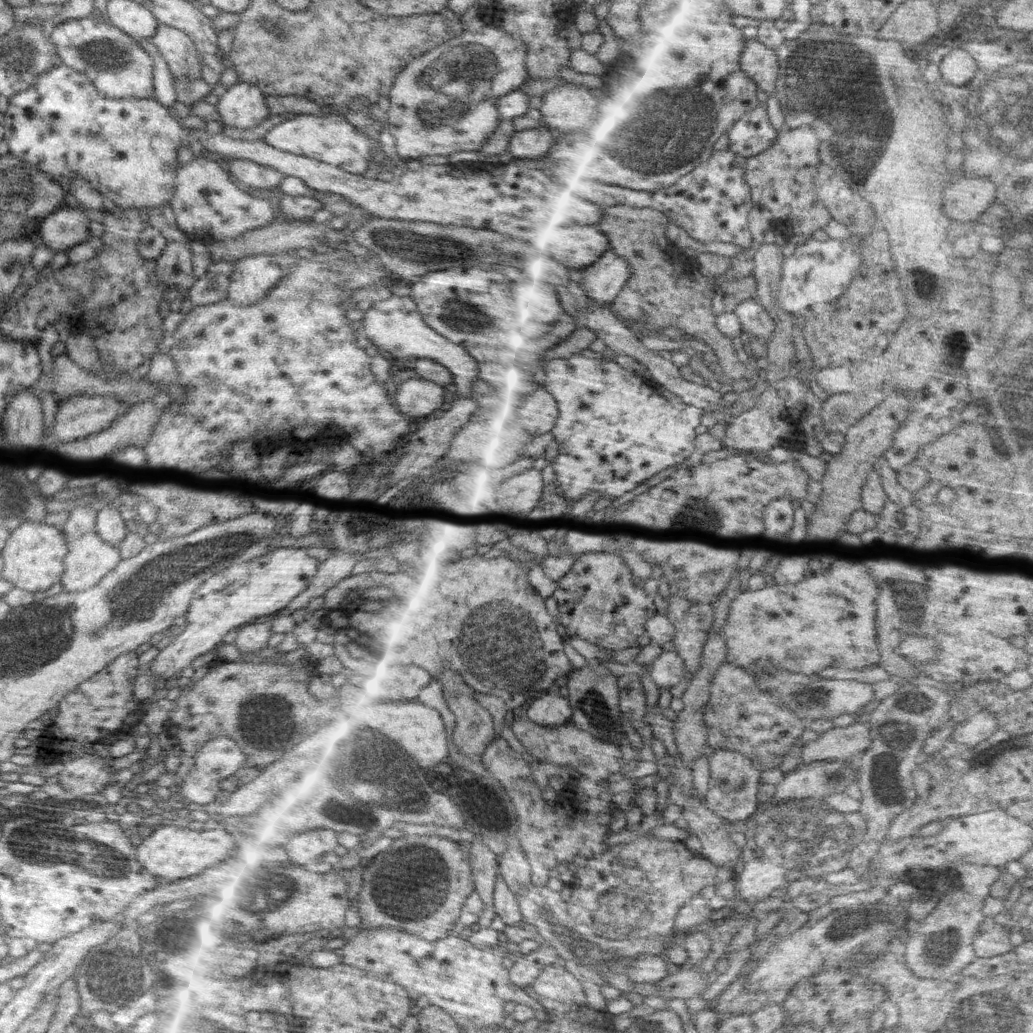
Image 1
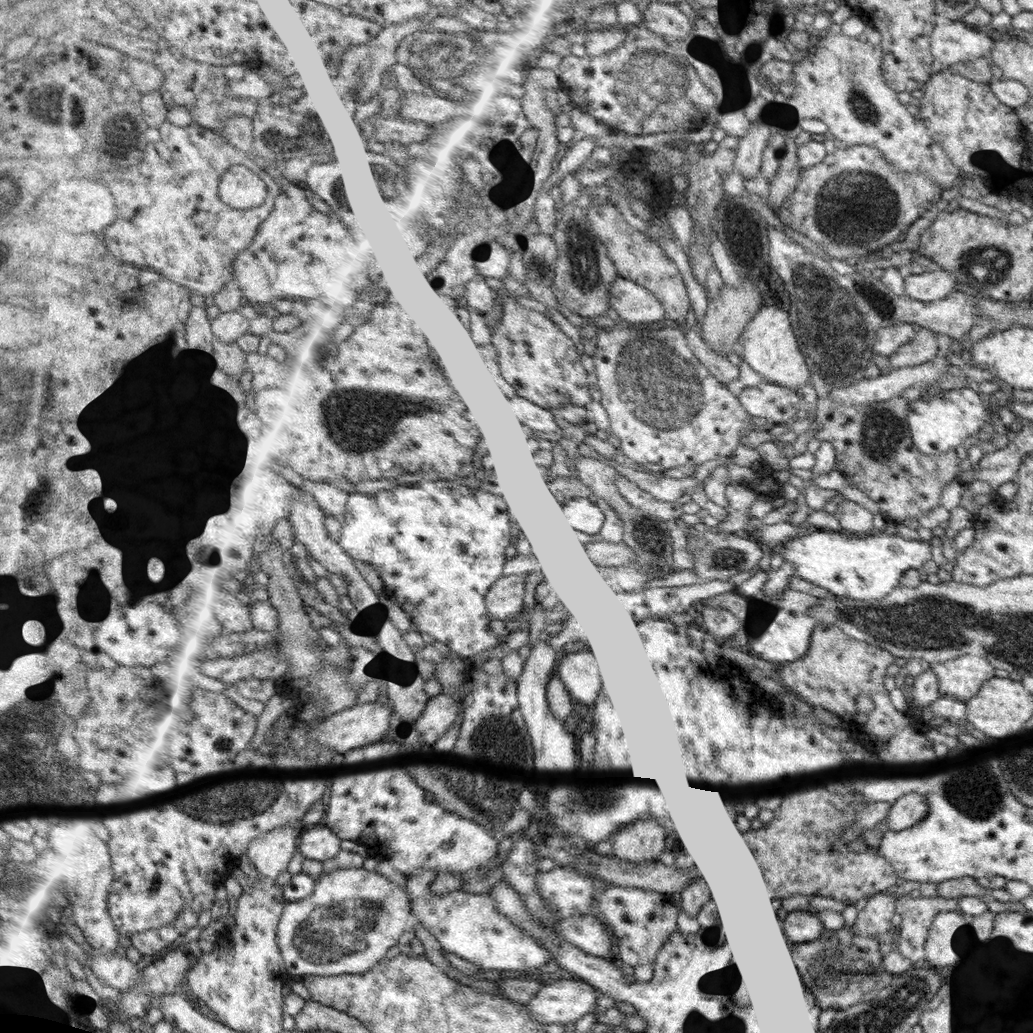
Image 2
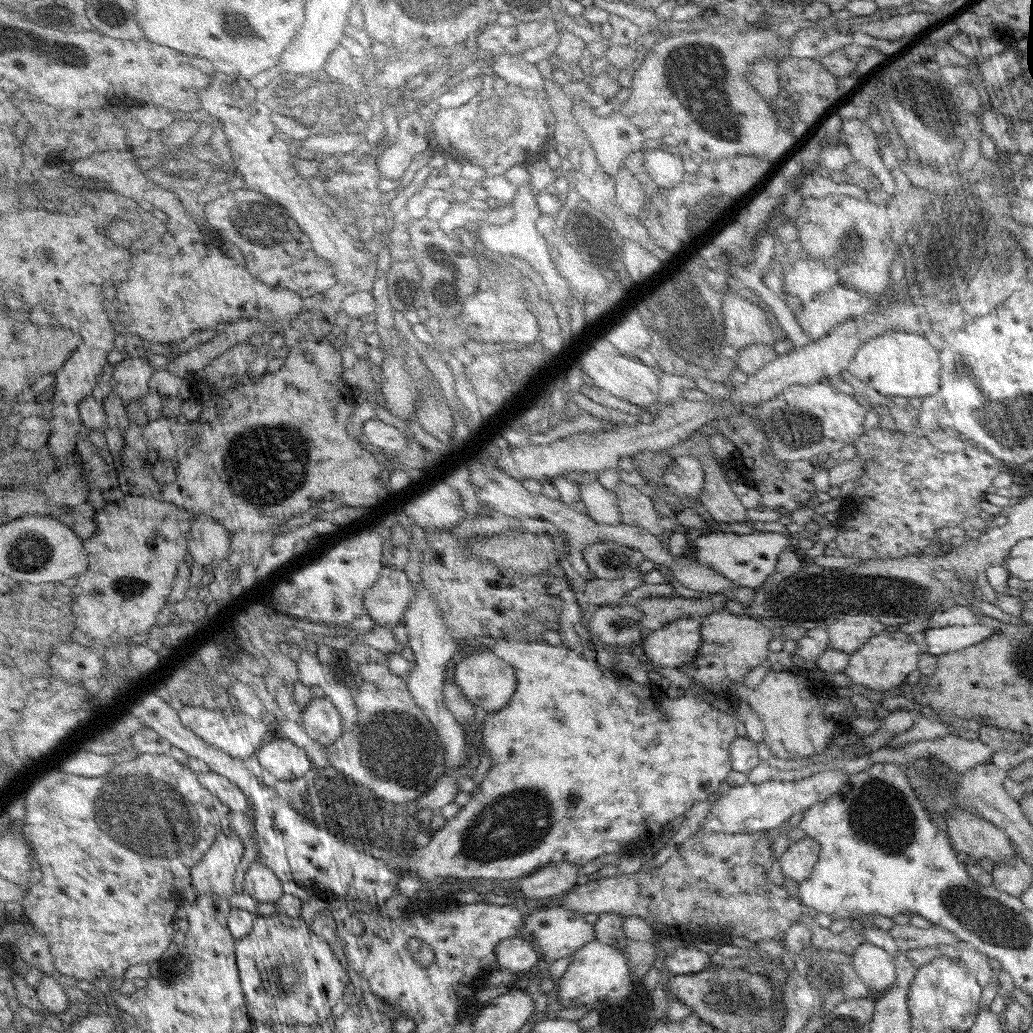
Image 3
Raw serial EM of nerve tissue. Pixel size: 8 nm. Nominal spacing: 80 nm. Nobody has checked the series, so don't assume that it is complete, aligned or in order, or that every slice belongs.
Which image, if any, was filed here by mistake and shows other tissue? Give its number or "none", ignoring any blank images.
none

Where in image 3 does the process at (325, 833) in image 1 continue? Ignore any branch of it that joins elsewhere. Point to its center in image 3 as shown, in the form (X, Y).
(804, 282)

